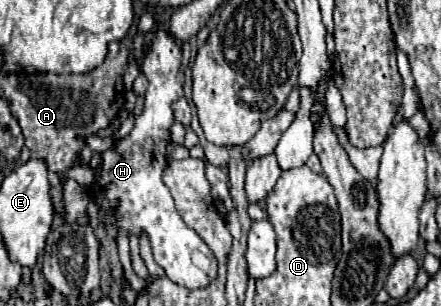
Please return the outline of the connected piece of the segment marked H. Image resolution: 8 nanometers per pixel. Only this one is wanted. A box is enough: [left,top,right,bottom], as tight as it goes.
[91,23,217,289]

